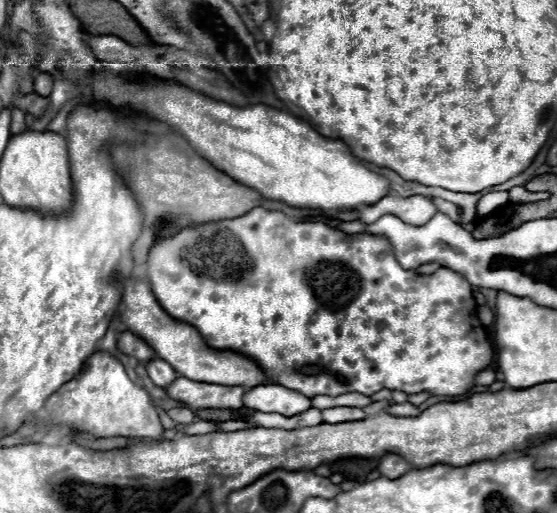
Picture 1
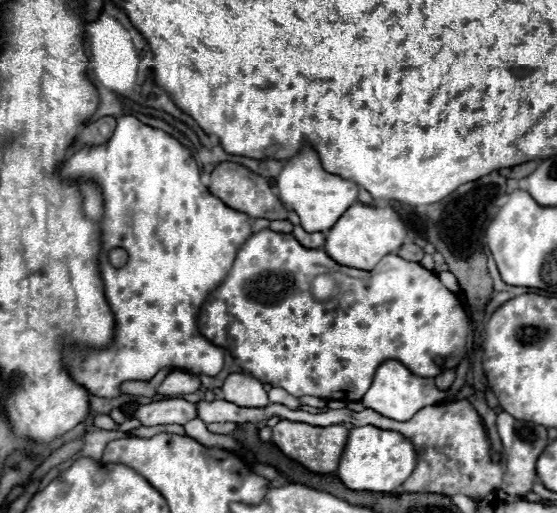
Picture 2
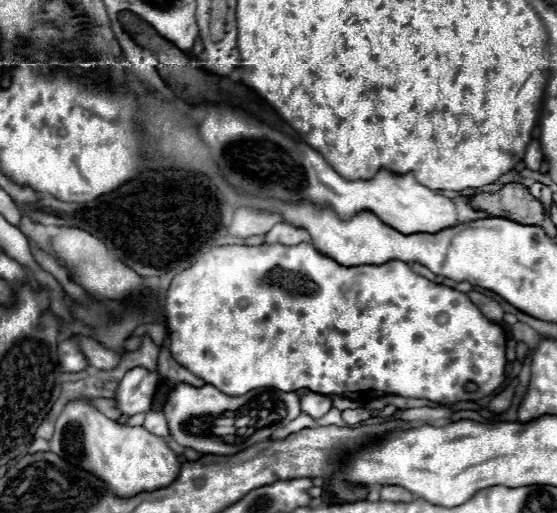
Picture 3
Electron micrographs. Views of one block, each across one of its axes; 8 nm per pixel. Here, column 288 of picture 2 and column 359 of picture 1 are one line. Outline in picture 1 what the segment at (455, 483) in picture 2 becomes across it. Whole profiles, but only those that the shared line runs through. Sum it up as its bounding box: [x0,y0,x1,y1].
[322,408,366,424]

